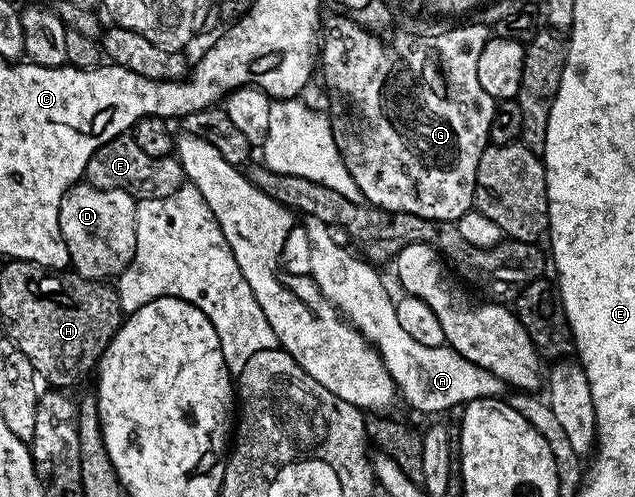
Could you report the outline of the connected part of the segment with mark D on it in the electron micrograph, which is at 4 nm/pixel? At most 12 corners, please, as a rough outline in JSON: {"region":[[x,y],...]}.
{"region":[[79,181],[60,205],[70,267],[113,280],[136,253],[135,196]]}

